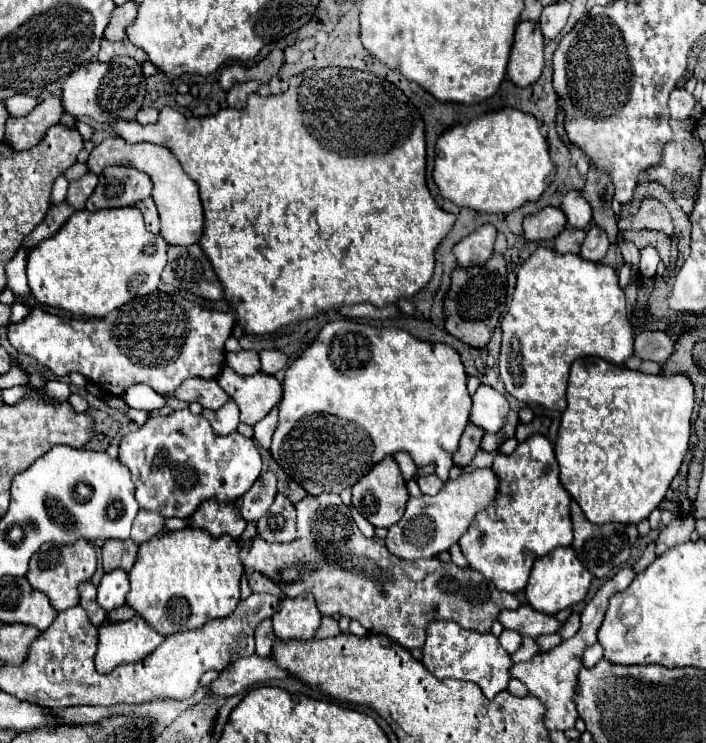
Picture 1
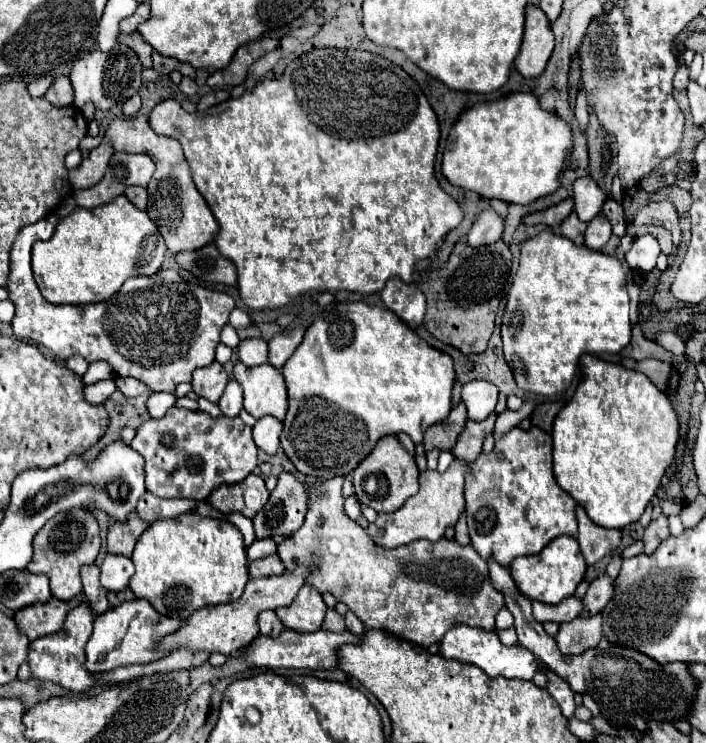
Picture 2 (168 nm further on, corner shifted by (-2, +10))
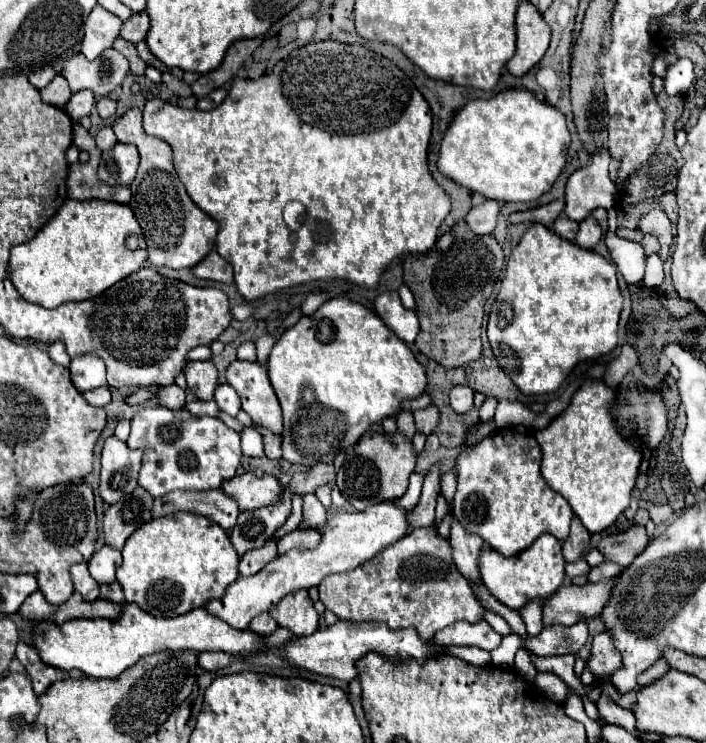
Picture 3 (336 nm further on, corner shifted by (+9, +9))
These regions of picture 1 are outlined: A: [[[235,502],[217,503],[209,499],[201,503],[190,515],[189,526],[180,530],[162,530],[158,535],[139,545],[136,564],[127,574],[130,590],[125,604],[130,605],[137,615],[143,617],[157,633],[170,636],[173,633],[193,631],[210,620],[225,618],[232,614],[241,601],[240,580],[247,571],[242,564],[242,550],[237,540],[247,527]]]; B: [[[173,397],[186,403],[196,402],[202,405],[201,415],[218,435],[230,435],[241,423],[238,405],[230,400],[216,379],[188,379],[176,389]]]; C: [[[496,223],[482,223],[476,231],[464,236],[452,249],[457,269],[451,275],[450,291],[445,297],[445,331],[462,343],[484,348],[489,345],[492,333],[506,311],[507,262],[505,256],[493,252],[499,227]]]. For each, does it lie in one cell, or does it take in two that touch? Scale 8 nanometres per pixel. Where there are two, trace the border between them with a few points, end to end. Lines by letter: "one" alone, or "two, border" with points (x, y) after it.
A: two, border (189, 526), (201, 528), (213, 536), (229, 534), (236, 540)
B: two, border (229, 400), (215, 410), (203, 408)
C: two, border (493, 252), (481, 264), (473, 264), (468, 268), (457, 268)

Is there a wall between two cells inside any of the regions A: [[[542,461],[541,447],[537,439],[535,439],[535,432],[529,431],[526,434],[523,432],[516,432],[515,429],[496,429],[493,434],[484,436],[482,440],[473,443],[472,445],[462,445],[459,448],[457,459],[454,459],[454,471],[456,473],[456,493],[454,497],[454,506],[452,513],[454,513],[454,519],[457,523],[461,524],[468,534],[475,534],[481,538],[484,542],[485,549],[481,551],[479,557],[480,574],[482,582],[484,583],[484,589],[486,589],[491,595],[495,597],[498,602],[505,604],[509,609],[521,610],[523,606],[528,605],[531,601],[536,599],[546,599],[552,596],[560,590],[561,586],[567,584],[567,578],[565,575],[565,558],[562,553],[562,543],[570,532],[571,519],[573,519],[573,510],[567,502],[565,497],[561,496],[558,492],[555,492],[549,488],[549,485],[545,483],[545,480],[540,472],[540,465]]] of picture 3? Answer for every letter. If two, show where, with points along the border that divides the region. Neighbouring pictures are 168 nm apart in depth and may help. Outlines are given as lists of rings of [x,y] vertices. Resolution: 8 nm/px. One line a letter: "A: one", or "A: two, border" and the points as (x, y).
A: two, border (562, 542), (551, 533), (542, 533), (527, 547), (513, 555), (506, 556), (485, 548)

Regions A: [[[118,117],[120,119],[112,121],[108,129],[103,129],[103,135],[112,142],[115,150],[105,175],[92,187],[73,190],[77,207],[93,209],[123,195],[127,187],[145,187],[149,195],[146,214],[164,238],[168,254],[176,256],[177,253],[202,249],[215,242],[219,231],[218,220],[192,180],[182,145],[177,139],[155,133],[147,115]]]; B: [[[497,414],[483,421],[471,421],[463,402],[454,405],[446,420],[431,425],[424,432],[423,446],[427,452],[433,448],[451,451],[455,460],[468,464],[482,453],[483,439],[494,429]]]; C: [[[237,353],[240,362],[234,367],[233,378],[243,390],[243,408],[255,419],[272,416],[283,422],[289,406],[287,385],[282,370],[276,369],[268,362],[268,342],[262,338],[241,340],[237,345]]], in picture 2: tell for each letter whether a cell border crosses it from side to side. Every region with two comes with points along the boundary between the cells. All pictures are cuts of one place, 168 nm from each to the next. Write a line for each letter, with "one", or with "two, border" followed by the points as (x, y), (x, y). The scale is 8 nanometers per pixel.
A: two, border (115, 152), (119, 150), (145, 153), (149, 156), (154, 164), (154, 170), (147, 187)
B: two, border (468, 417), (462, 432), (456, 438), (451, 450)
C: two, border (240, 362), (248, 366), (267, 362)

